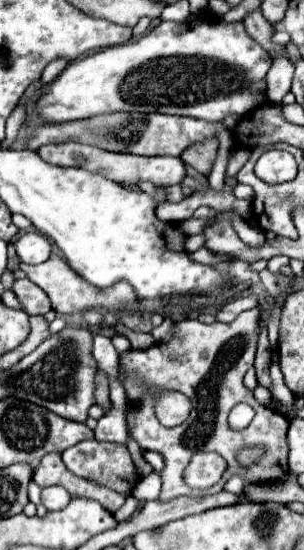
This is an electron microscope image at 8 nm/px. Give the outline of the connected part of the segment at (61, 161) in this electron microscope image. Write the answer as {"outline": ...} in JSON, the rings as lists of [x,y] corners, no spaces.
{"outline":[[[60,143],[60,145],[44,145],[38,149],[40,157],[52,165],[60,167],[82,167],[92,173],[100,173],[116,183],[138,183],[142,181],[152,181],[154,185],[176,185],[186,177],[186,165],[180,157],[144,157],[144,155],[132,155],[132,153],[112,153],[100,147],[92,145],[76,145],[76,143]]]}

